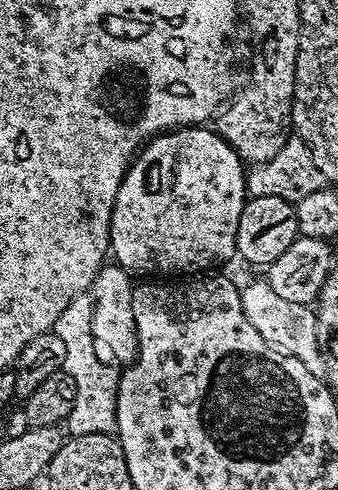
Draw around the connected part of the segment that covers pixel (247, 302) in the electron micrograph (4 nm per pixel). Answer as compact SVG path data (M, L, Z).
M267 281L248 283L239 288L240 309L244 312L246 321L258 329L262 341L267 343L275 352L285 356L293 355L304 363L315 364L320 358L321 348L318 346L318 328L315 310L307 303L286 301L270 289Z

